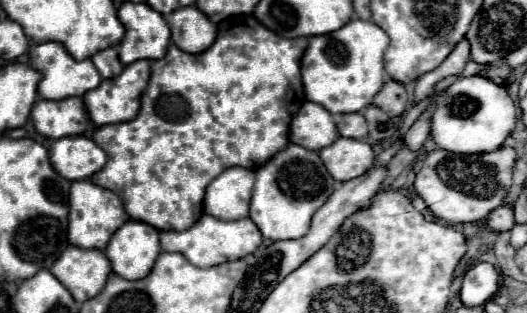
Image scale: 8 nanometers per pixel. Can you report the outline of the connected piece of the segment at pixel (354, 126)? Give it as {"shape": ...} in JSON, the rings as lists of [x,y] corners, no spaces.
{"shape":[[[360,112],[338,114],[334,118],[336,118],[336,126],[338,126],[340,136],[356,138],[356,140],[362,140],[362,138],[368,136],[368,126],[366,126],[366,120],[364,120],[364,116]]]}

